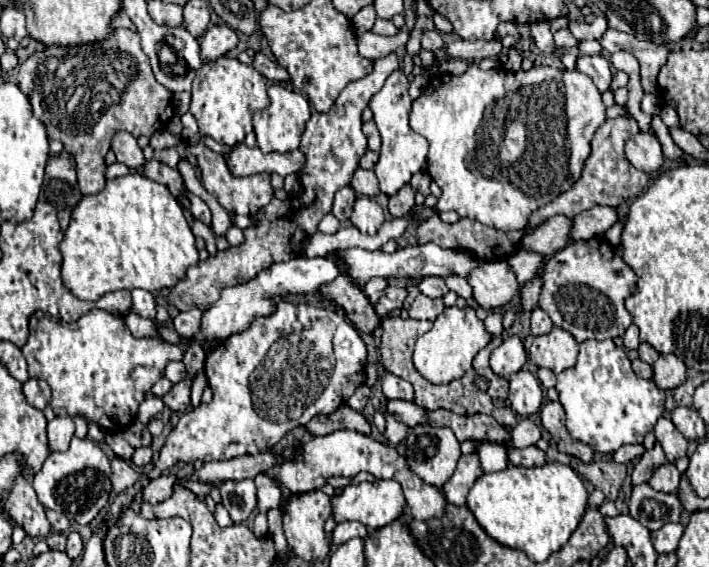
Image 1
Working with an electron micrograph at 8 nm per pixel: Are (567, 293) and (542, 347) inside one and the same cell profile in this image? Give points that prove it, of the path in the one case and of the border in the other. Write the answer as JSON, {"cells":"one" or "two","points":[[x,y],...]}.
{"cells":"two","points":[[554,326],[558,326],[559,328],[564,328],[565,330],[568,330],[575,337],[575,340],[577,340],[577,342],[580,343]]}

